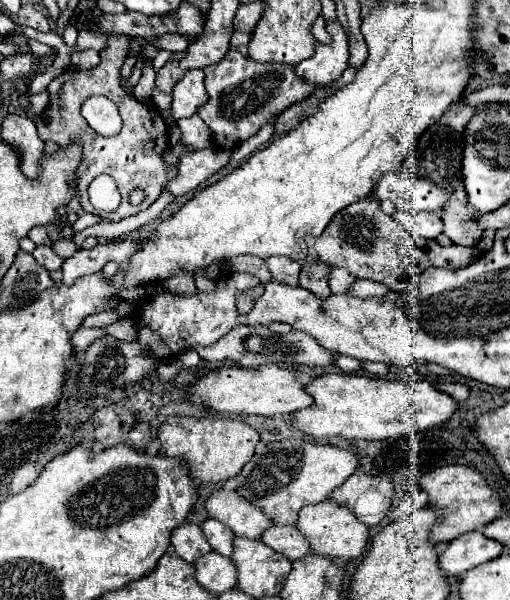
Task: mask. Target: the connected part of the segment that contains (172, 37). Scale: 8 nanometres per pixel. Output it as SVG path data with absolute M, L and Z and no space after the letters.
M164 34L154 40L154 46L160 50L170 50L170 52L184 52L188 48L188 40L180 34Z

